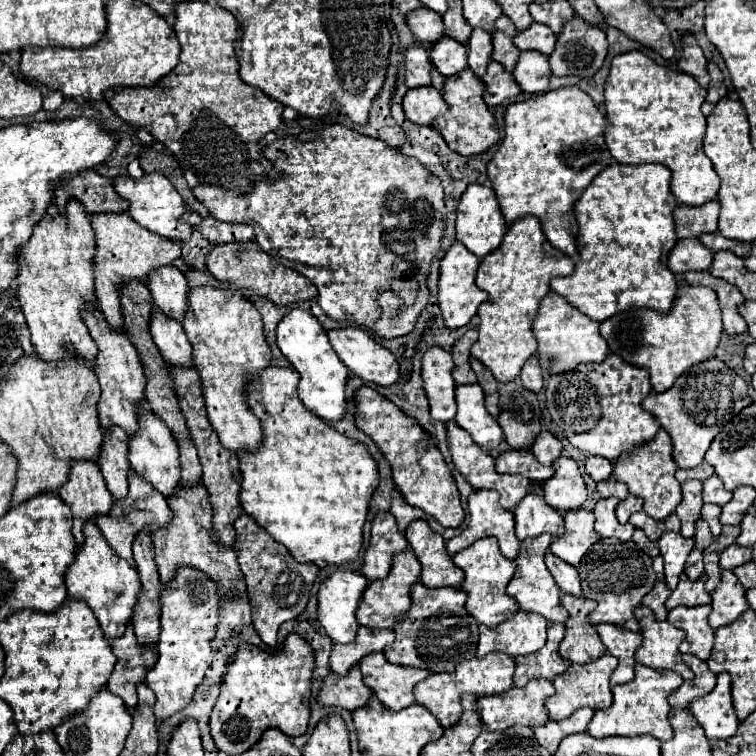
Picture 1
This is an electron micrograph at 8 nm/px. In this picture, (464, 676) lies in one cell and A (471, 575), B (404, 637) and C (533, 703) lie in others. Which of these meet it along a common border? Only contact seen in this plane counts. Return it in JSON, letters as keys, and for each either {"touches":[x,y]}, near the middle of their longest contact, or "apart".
{"A":"apart","B":{"touches":[454,667]},"C":{"touches":[496,693]}}

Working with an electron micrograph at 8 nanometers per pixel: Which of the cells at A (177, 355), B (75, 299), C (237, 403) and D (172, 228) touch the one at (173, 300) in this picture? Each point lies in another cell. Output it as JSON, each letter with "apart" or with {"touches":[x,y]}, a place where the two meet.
{"A":{"touches":[168,315]},"B":"apart","C":{"touches":[186,304]},"D":"apart"}

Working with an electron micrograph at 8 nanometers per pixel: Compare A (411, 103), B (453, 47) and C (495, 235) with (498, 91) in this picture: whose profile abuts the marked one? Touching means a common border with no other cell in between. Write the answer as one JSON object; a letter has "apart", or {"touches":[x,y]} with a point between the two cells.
{"A":"apart","B":"apart","C":"apart"}

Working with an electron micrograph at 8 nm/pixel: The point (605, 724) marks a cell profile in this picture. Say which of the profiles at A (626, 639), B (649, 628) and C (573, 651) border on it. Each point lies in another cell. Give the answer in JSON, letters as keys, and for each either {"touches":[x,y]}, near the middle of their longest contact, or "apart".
{"A":{"touches":[629,680]},"B":{"touches":[661,669]},"C":"apart"}

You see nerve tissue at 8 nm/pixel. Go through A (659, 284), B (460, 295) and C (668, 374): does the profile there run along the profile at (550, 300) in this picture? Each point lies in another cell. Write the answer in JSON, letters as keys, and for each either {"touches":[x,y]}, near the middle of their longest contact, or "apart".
{"A":{"touches":[574,306]},"B":"apart","C":{"touches":[603,338]}}

